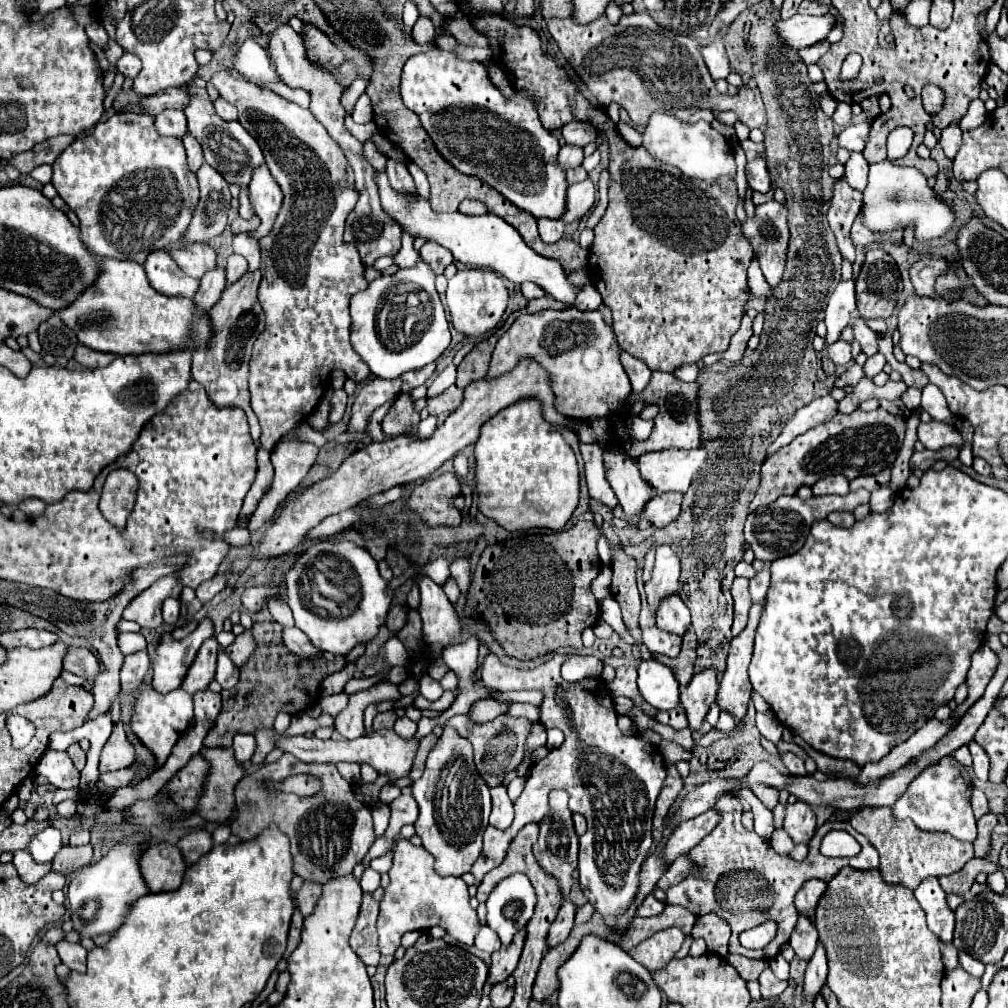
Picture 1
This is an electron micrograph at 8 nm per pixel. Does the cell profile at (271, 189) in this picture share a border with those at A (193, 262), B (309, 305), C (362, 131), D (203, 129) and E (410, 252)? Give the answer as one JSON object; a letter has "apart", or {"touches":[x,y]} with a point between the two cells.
{"A":"apart","B":{"touches":[282,199]},"C":"apart","D":{"touches":[253,172]},"E":"apart"}

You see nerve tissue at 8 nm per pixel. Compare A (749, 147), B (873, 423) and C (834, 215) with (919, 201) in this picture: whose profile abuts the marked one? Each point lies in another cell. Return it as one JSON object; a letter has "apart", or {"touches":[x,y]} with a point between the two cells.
{"A":"apart","B":"apart","C":{"touches":[861,203]}}

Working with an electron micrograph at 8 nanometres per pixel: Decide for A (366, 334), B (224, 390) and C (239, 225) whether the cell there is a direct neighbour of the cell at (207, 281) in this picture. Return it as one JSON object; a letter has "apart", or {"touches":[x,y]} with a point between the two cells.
{"A":"apart","B":{"touches":[218,299]},"C":"apart"}

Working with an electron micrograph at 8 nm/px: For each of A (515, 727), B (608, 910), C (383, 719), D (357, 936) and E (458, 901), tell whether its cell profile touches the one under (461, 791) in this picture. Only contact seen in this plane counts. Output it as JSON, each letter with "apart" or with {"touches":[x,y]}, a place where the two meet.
{"A":{"touches":[472,753]},"B":{"touches":[482,848]},"C":"apart","D":"apart","E":{"touches":[434,863]}}

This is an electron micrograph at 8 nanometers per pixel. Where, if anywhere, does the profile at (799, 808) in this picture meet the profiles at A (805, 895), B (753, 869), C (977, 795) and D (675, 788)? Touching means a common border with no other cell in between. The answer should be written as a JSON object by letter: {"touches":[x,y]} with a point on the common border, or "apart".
{"A":"apart","B":{"touches":[813,834]},"C":"apart","D":"apart"}

